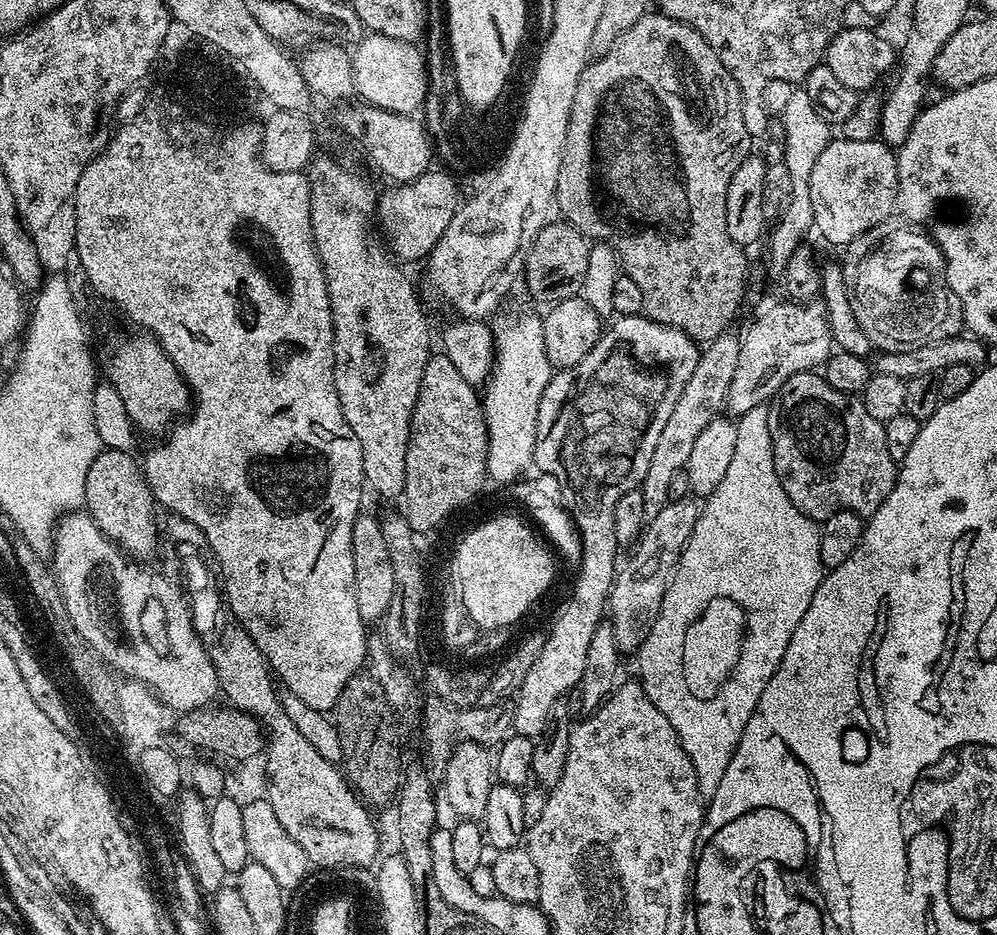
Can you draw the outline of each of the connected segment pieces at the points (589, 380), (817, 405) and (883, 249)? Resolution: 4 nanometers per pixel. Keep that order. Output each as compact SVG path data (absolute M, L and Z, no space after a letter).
M643 314L622 316L612 322L609 328L607 325L594 350L582 358L582 362L572 368L559 369L553 375L538 402L534 464L560 483L559 495L576 531L580 533L580 573L576 576L572 593L561 602L552 620L552 629L548 637L543 637L518 688L520 697L514 700L512 722L512 728L518 736L539 737L551 719L554 704L567 697L568 691L571 688L573 691L580 683L582 670L586 670L586 650L590 650L590 638L594 638L594 630L598 630L605 619L608 595L612 593L612 581L616 579L618 571L618 545L614 534L614 510L618 506L618 498L627 492L637 491L643 485L646 470L650 470L654 446L658 446L658 437L662 435L662 430L666 430L666 422L678 398L682 398L682 390L686 390L686 382L690 382L690 374L694 374L696 363L700 360L701 349L697 341L691 340L682 330L659 324L657 320L650 320Z
M815 371L799 372L784 383L767 405L768 425L774 454L774 470L782 482L782 490L805 514L831 514L837 510L855 512L861 518L873 516L886 502L898 479L898 461L886 450L886 430L878 418L867 412L859 395L847 396L834 390Z
M912 230L916 232L892 232L869 256L864 256L860 260L860 265L856 268L856 273L850 276L850 295L852 297L852 309L854 310L854 318L856 325L859 326L866 334L869 345L873 349L880 352L905 352L906 350L918 350L918 346L930 346L932 342L945 340L951 336L961 335L962 329L965 327L964 311L962 310L962 301L956 304L958 294L954 294L954 290L950 290L948 285L948 275L944 273L944 255L940 252L935 240L931 236L920 230Z

